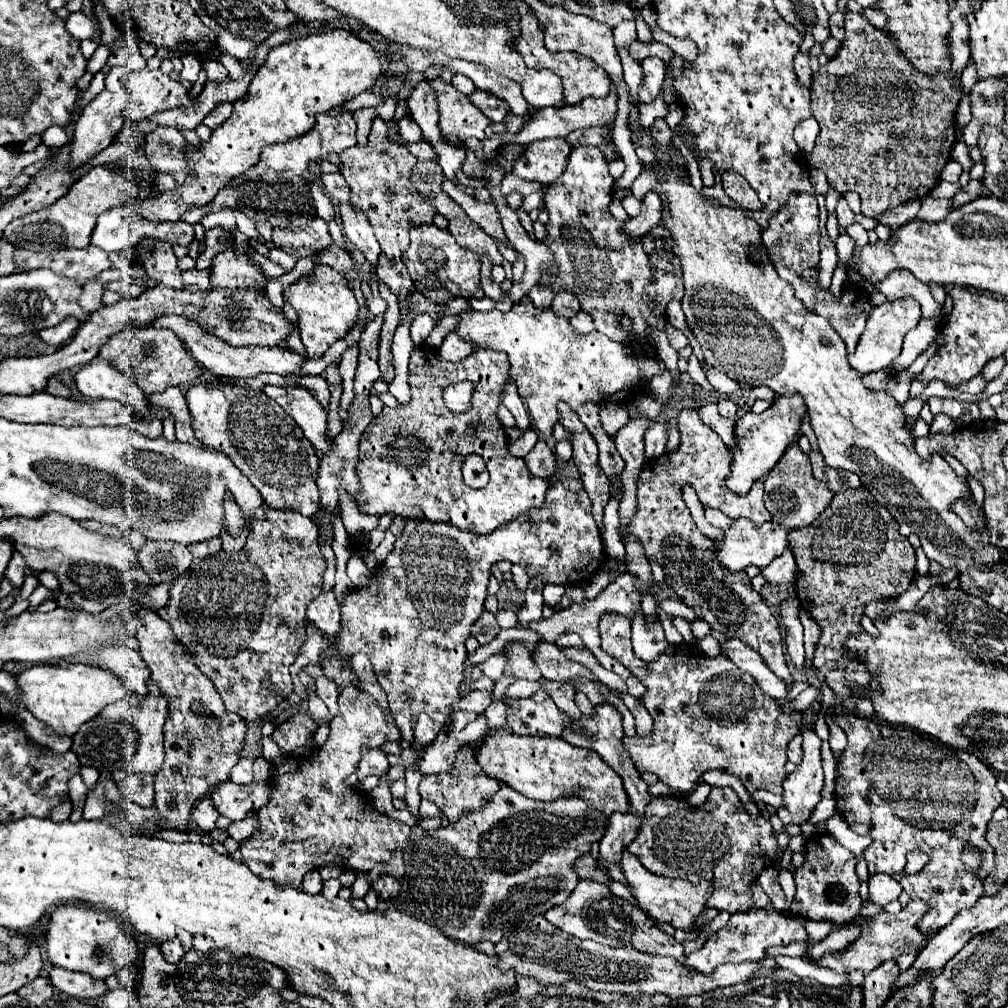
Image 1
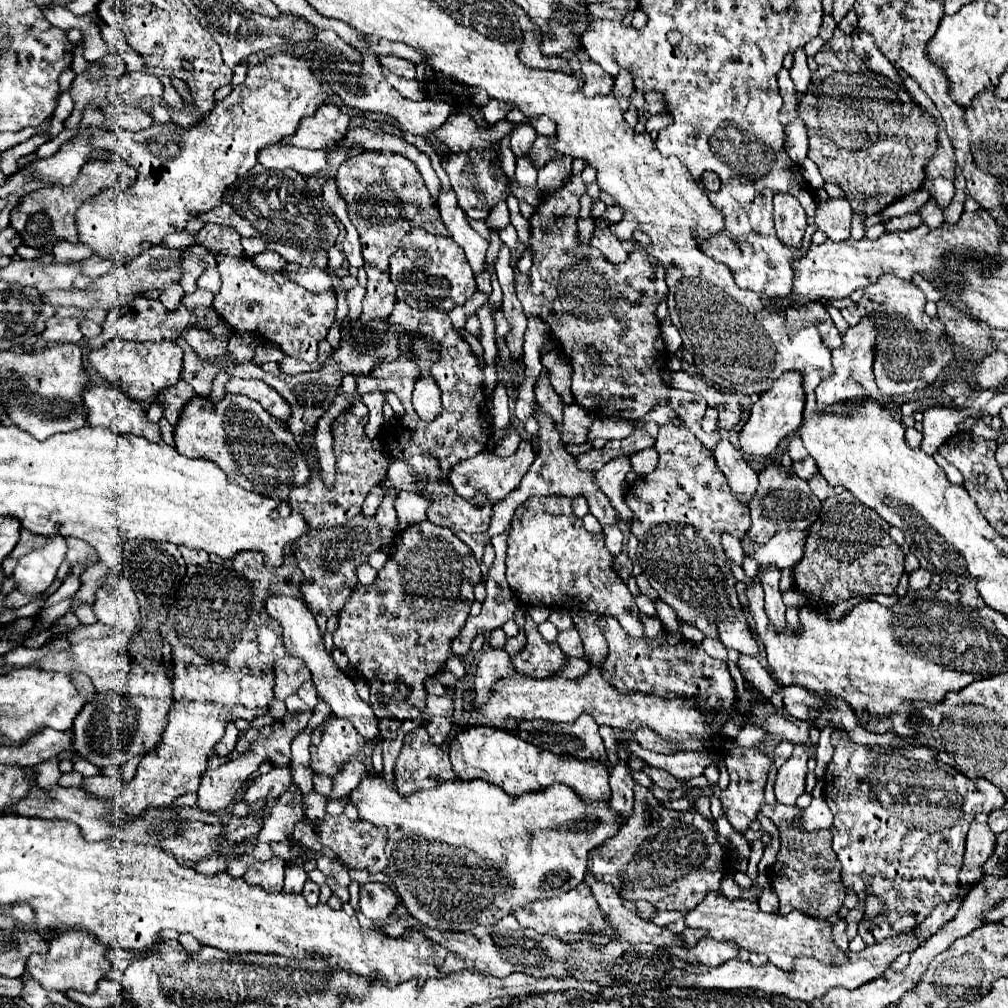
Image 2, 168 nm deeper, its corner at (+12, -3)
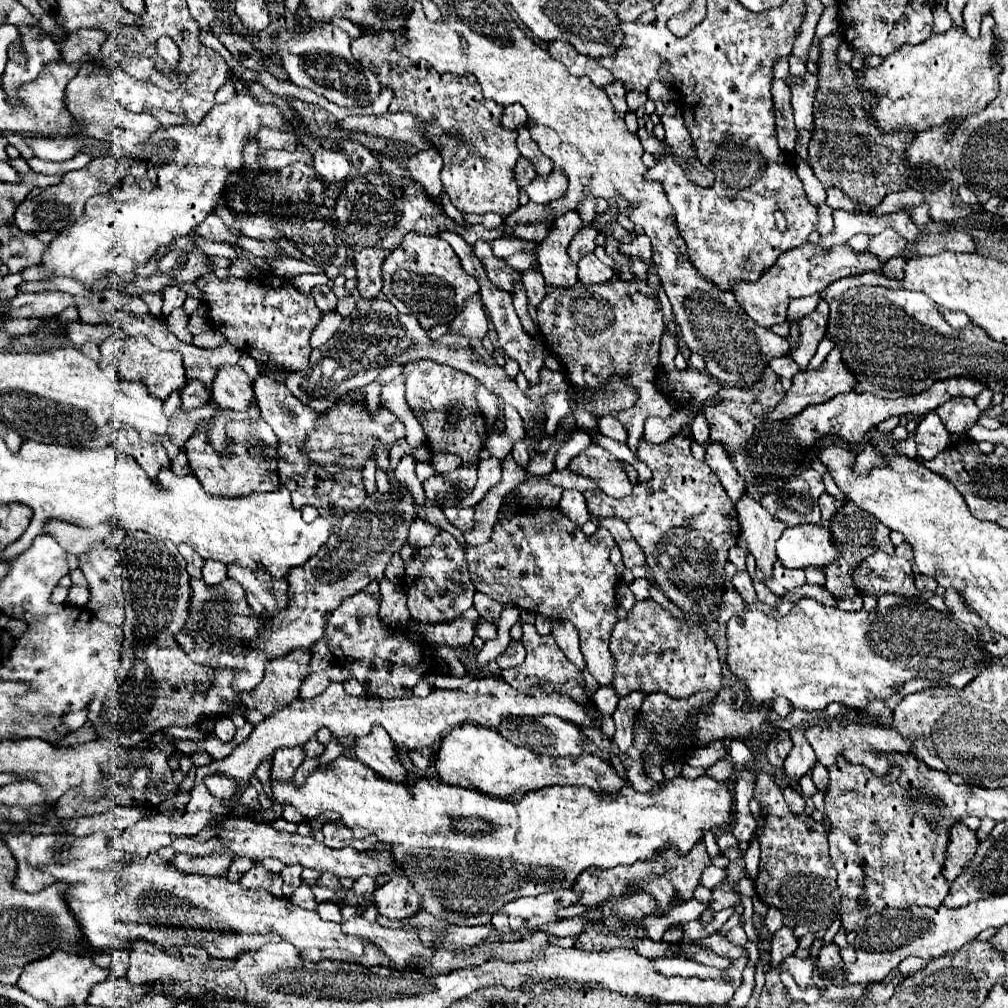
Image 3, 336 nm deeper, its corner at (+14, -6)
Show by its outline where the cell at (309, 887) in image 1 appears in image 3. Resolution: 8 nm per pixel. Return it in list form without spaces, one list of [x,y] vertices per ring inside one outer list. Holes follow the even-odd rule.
[[[288,865],[280,871],[280,875],[284,879],[284,885],[282,885],[284,897],[290,897],[294,893],[294,889],[302,883],[302,867],[300,865]]]

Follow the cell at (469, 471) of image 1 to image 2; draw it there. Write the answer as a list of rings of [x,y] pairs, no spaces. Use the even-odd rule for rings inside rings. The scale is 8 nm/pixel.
[[[520,440],[518,450],[512,456],[508,456],[508,458],[498,458],[492,452],[480,452],[478,456],[474,456],[474,458],[470,458],[466,462],[456,464],[450,470],[450,482],[452,482],[454,490],[456,490],[456,494],[458,496],[464,496],[466,500],[472,500],[476,492],[482,492],[484,490],[486,500],[490,504],[496,504],[502,498],[506,498],[506,494],[510,494],[512,490],[516,490],[520,486],[520,480],[524,478],[526,470],[534,462],[534,458],[536,458],[536,454],[532,450],[530,440]]]

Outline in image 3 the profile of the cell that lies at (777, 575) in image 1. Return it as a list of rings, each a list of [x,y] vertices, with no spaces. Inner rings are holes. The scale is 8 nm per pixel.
[[[882,595],[880,597],[880,605],[866,613],[864,609],[862,611],[840,611],[836,607],[826,607],[826,605],[820,605],[816,603],[814,599],[801,599],[798,601],[794,608],[786,615],[778,615],[778,611],[770,605],[764,605],[760,601],[756,603],[745,603],[744,611],[736,616],[732,617],[728,621],[728,629],[726,629],[726,637],[728,637],[728,667],[730,671],[744,679],[744,685],[748,689],[748,699],[752,705],[764,705],[764,703],[772,703],[776,697],[784,695],[794,709],[802,709],[802,711],[822,711],[826,709],[826,705],[830,703],[844,703],[848,707],[856,707],[856,709],[866,709],[868,707],[868,701],[872,699],[882,699],[882,701],[888,701],[890,697],[894,697],[898,693],[898,687],[904,685],[906,681],[914,679],[914,677],[924,677],[932,683],[936,683],[936,687],[956,687],[956,689],[964,689],[970,681],[974,681],[988,665],[988,661],[992,661],[992,655],[986,651],[984,643],[982,643],[982,637],[978,633],[976,627],[972,625],[966,625],[966,623],[958,623],[954,619],[954,615],[948,611],[946,603],[944,603],[944,597],[924,597],[924,595],[914,595],[914,597],[892,597],[892,595]]]

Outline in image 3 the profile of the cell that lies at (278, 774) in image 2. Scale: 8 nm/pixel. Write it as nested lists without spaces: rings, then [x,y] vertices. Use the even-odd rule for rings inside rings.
[[[292,747],[292,749],[278,749],[274,753],[274,761],[270,767],[270,777],[280,777],[282,781],[290,781],[296,767],[304,761],[302,747]]]

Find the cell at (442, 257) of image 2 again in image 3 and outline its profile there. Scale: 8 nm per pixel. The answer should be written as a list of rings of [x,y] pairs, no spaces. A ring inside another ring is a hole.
[[[408,233],[404,241],[388,255],[382,267],[382,295],[400,311],[414,315],[424,329],[450,323],[462,309],[462,303],[480,291],[476,279],[468,275],[452,247],[436,235]]]

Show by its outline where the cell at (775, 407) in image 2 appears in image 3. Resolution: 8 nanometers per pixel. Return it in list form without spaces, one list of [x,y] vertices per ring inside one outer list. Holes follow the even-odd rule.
[[[836,345],[828,357],[824,359],[824,363],[814,369],[814,371],[800,371],[792,377],[792,387],[784,393],[782,401],[774,407],[774,411],[768,413],[768,417],[764,417],[766,421],[784,421],[784,419],[792,419],[794,415],[802,413],[806,409],[806,405],[818,405],[818,403],[826,403],[828,399],[836,397],[838,393],[852,393],[856,387],[856,375],[852,371],[846,369],[844,359],[842,359],[842,349],[840,345]]]

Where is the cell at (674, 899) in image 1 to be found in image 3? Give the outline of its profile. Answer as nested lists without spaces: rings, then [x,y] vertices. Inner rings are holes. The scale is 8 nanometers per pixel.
[[[782,927],[778,933],[772,935],[772,941],[770,941],[771,960],[764,966],[763,971],[768,972],[774,969],[782,959],[792,955],[796,949],[798,949],[798,939],[794,937],[792,929]]]

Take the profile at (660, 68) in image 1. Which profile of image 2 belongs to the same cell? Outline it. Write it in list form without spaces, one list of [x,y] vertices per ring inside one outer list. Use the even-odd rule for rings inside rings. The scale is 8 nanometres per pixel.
[[[622,70],[622,72],[616,76],[616,84],[614,84],[614,90],[612,90],[622,110],[628,108],[632,90],[634,90],[634,76],[632,76],[628,70]]]

